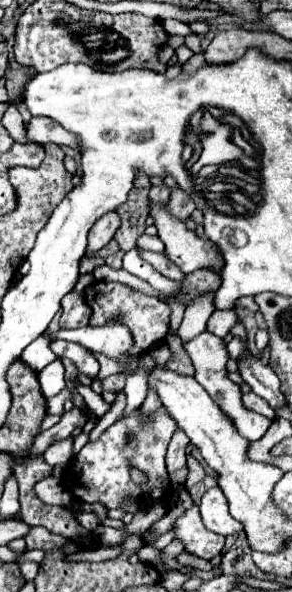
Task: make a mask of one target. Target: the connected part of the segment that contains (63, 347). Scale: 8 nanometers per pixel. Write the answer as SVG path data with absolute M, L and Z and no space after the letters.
M61 339L51 341L51 349L55 351L55 355L57 355L59 359L63 359L63 357L71 359L71 361L77 365L79 373L85 373L85 375L89 375L89 377L95 377L95 375L99 373L99 363L97 363L95 355L93 355L89 349L77 345L77 343L61 341Z

